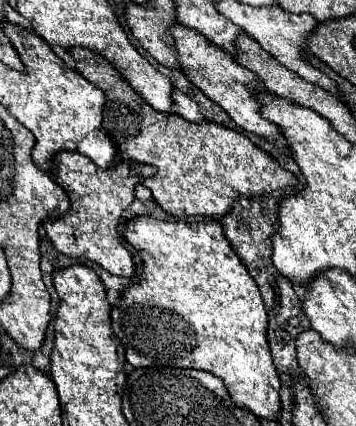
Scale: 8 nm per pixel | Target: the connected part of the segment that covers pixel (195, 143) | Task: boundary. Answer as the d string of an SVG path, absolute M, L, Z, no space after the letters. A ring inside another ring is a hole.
M70 48L70 56L76 62L76 72L80 72L88 82L92 82L96 88L100 88L106 96L104 104L104 120L102 126L104 130L110 130L110 138L114 140L118 150L124 150L128 158L140 162L140 164L150 164L156 166L156 174L142 180L142 184L152 192L154 200L162 206L164 212L184 218L184 216L224 216L230 212L232 204L240 198L252 198L260 196L278 188L292 188L296 186L296 176L288 170L284 170L268 152L256 148L244 134L230 130L226 126L220 126L210 120L202 122L188 122L178 114L172 112L158 112L132 86L122 78L122 74L108 64L100 54L86 50L86 48Z

